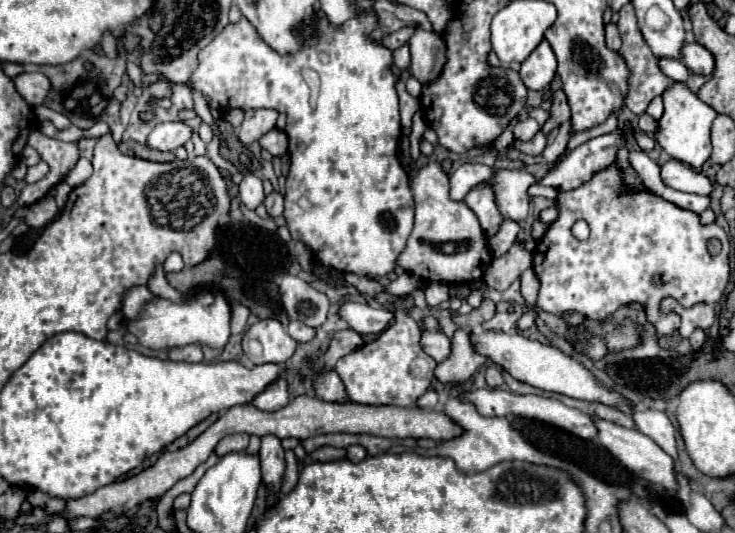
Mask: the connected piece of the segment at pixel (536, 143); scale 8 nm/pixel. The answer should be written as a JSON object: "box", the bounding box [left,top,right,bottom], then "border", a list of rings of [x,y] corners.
{"box":[514,138,546,156],"border":[[[534,138],[530,142],[514,142],[514,148],[528,154],[528,156],[540,156],[546,148],[546,138]]]}

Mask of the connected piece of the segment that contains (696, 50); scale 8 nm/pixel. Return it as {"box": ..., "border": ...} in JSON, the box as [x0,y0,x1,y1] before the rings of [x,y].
{"box":[682,42,714,76],"border":[[[696,42],[682,46],[682,62],[692,74],[710,76],[714,72],[714,56]]]}

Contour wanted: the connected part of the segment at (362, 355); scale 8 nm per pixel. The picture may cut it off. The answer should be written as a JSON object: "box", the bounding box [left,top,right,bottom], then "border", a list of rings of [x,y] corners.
{"box":[336,310,436,406],"border":[[[396,310],[394,322],[370,344],[340,358],[336,372],[344,382],[346,394],[356,404],[394,404],[414,406],[434,380],[436,360],[420,348],[420,328],[408,312]]]}

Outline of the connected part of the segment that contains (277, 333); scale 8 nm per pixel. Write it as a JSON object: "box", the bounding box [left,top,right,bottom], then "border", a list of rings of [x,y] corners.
{"box":[244,320,296,364],"border":[[[260,320],[246,330],[244,356],[252,364],[284,364],[296,350],[296,340],[274,320]]]}

